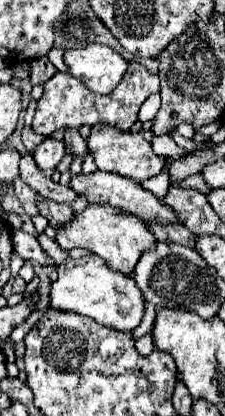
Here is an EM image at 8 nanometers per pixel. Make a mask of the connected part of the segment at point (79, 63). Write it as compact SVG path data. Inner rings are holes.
M87 45L83 49L69 49L63 55L69 75L83 81L93 93L107 95L119 85L127 61L107 45Z

